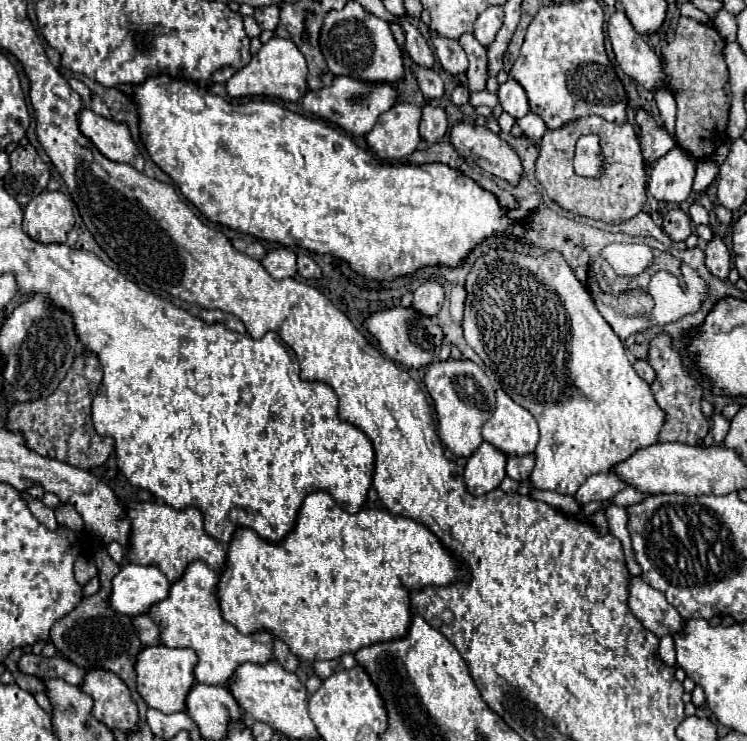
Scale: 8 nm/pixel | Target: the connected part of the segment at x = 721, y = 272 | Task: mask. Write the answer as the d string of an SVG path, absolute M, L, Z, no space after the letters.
M715 236L715 238L707 244L705 254L707 254L705 264L707 264L709 272L711 272L713 276L717 276L719 280L727 280L729 268L731 268L731 266L729 266L729 250L727 250L727 246L721 242L719 236Z

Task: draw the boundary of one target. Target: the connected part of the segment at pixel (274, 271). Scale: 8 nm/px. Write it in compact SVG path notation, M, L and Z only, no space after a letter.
M275 246L267 252L267 256L261 260L263 268L277 280L289 278L297 274L297 264L295 264L295 254L293 250L285 248L285 246Z

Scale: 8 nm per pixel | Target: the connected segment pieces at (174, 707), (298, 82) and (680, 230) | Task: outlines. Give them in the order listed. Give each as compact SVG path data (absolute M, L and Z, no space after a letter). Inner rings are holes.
M163 644L147 646L137 656L135 664L137 690L149 708L157 708L159 712L165 714L185 712L185 696L189 694L189 688L193 688L195 684L193 676L195 666L197 666L197 654L191 648L167 648Z
M273 36L269 42L261 46L261 50L251 58L251 62L235 72L227 80L227 92L229 96L241 98L241 96L273 96L289 102L297 102L307 92L307 66L303 54L297 50L297 46L291 40Z
M671 210L663 218L663 230L673 242L683 242L691 234L691 218L683 210Z

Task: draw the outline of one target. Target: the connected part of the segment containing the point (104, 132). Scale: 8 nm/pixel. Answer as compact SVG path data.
M83 108L79 112L79 130L85 138L89 138L95 144L95 148L105 158L131 164L139 172L143 170L145 160L133 144L129 128L125 124L105 120L103 116L97 116L93 110Z

